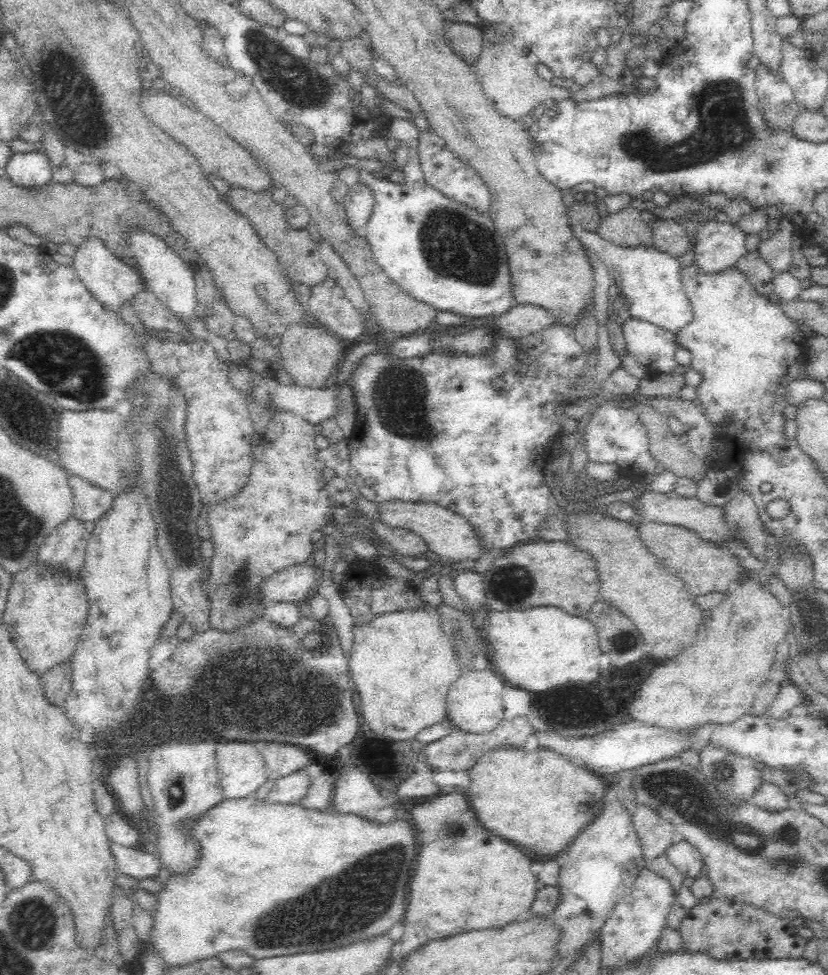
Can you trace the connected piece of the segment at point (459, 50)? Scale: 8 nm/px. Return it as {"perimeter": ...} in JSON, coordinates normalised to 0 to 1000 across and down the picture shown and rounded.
{"perimeter":[[[537,14],[534,21],[534,38],[541,48],[563,65],[572,64],[582,45],[582,28],[565,23],[554,23]]]}

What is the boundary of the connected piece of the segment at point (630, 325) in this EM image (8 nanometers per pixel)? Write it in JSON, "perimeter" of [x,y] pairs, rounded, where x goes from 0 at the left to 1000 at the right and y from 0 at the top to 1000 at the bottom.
{"perimeter":[[[762,326],[752,333],[758,362],[777,373],[783,386],[813,383],[819,377],[815,343],[780,328]]]}

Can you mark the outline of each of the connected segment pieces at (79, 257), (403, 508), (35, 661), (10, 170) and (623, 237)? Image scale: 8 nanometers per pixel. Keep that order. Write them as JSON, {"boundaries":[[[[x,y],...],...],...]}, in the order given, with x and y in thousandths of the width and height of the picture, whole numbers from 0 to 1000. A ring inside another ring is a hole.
{"boundaries":[[[[101,242],[99,248],[89,252],[89,259],[86,264],[86,273],[99,290],[114,301],[114,304],[118,305],[118,308],[132,312],[133,316],[144,319],[152,308],[161,307],[169,299],[181,299],[171,279],[164,279],[164,275],[147,269],[146,264],[140,264],[120,242]]],[[[464,513],[464,515],[454,515],[454,523],[457,523],[457,531],[461,538],[490,543],[504,548],[517,558],[518,564],[531,570],[534,578],[565,572],[575,573],[581,568],[577,565],[579,558],[574,558],[574,550],[570,550],[568,546],[568,538],[543,522],[524,516]]],[[[41,576],[31,585],[13,590],[12,603],[7,611],[2,631],[13,642],[16,657],[22,662],[27,673],[36,685],[51,691],[60,718],[76,723],[87,699],[85,673],[99,650],[106,632],[105,603],[98,587],[88,587],[77,578],[66,576]],[[72,679],[72,681],[68,681]],[[63,683],[63,685],[60,685]]],[[[51,154],[19,157],[8,166],[5,179],[19,191],[52,194],[64,182],[64,170]]],[[[757,212],[746,217],[729,216],[727,228],[722,230],[721,239],[742,250],[787,251],[785,233],[775,225],[773,216],[766,212]]]]}

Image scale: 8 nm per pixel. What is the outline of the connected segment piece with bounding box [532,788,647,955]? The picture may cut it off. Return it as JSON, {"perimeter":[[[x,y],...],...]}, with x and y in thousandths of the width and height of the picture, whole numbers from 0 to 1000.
{"perimeter":[[[734,808],[732,819],[727,823],[723,835],[686,866],[684,870],[687,878],[680,886],[674,908],[652,908],[649,919],[645,922],[643,935],[658,936],[673,944],[682,953],[682,959],[678,964],[678,978],[691,978],[691,974],[698,974],[717,956],[728,951],[731,944],[739,935],[742,928],[751,923],[769,903],[771,896],[780,891],[780,879],[778,878],[774,862],[766,846],[766,837],[756,830],[752,822],[740,816],[739,808]]]}

